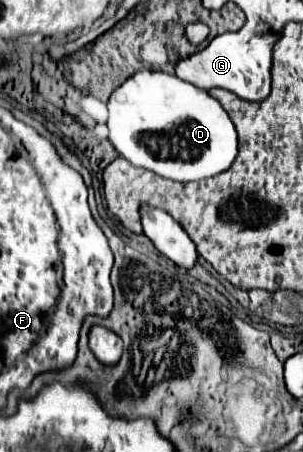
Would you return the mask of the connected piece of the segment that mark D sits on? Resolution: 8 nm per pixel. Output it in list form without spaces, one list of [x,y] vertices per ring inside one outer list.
[[[139,71],[111,93],[107,109],[109,109],[107,117],[109,141],[119,151],[119,155],[125,157],[135,167],[149,169],[165,179],[181,183],[201,181],[205,177],[213,177],[229,169],[237,155],[237,133],[227,111],[207,91],[181,81],[177,75],[161,71]]]

